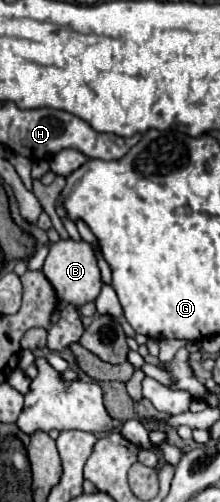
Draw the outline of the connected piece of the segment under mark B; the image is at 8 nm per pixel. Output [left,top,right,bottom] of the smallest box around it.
[43,238,101,306]

